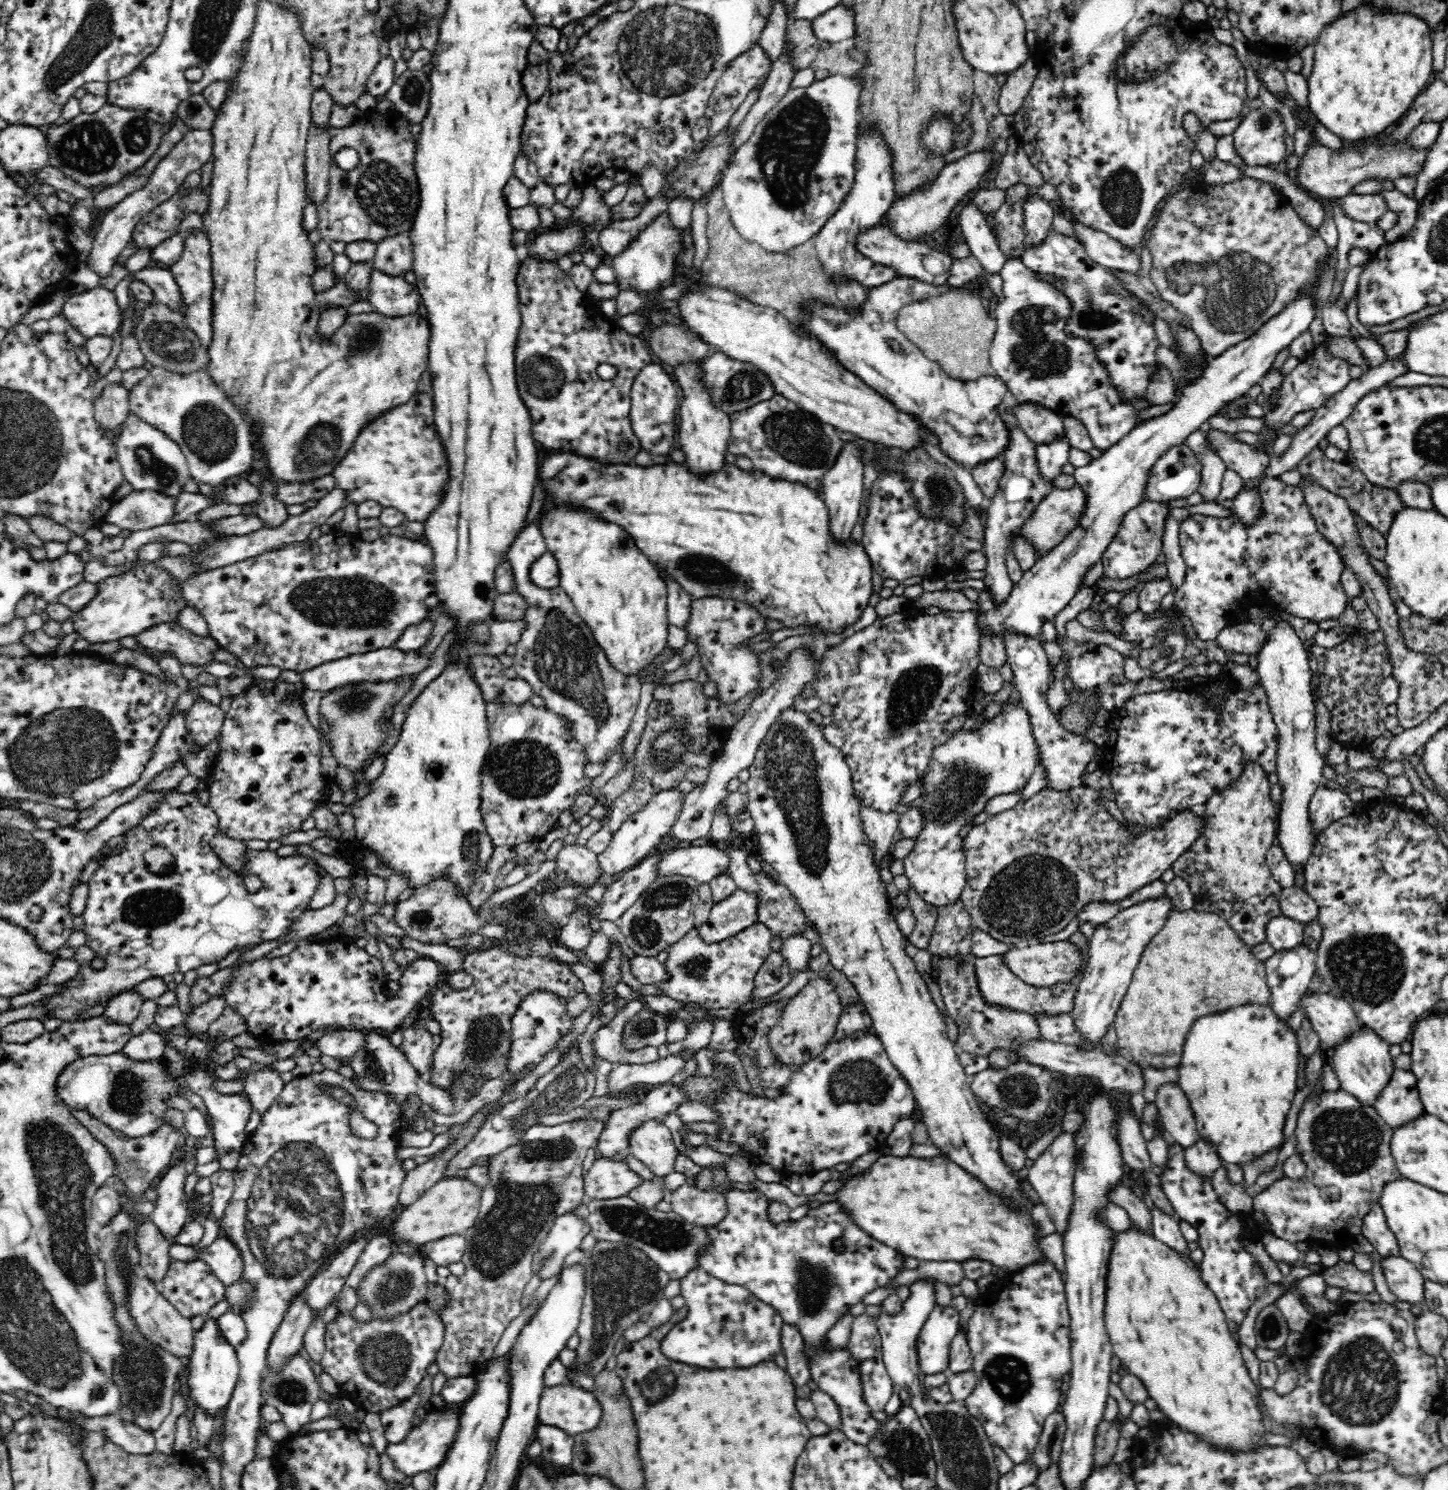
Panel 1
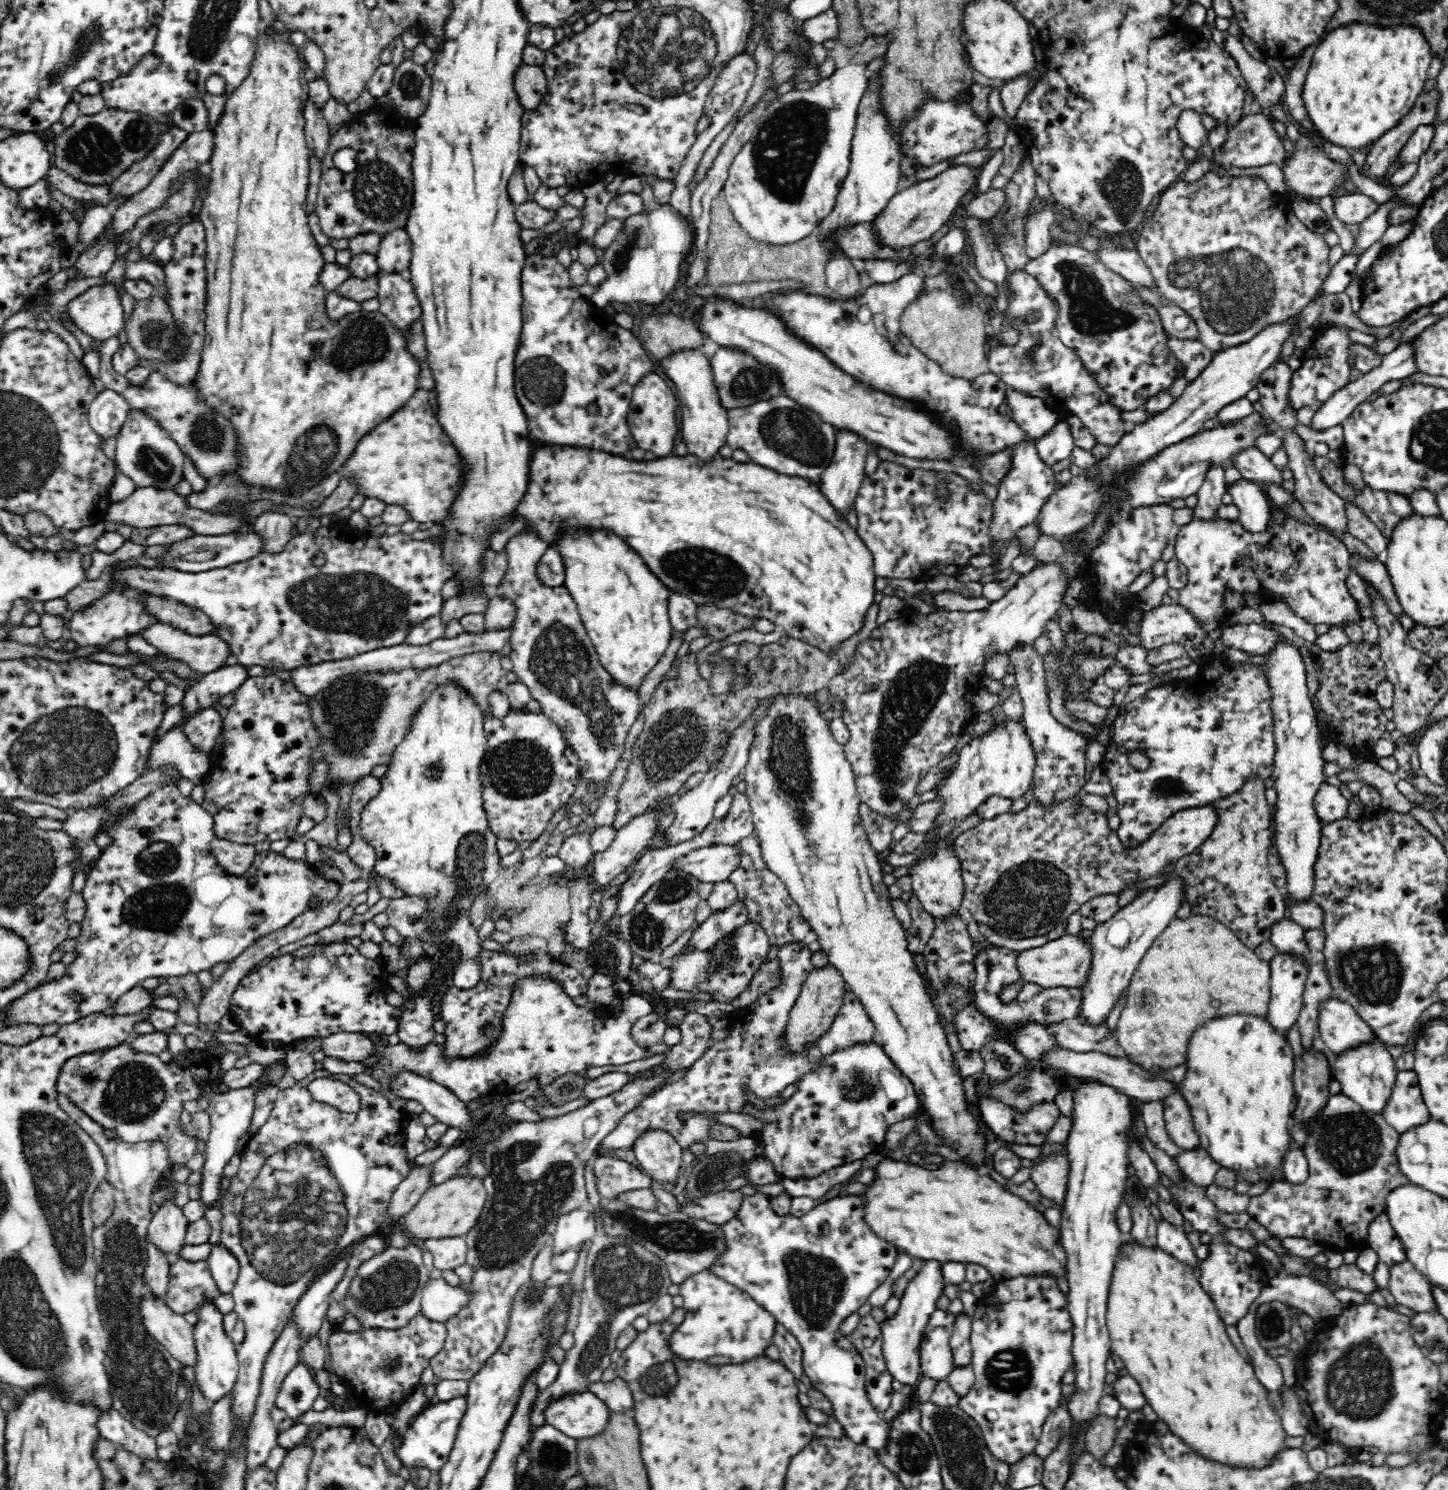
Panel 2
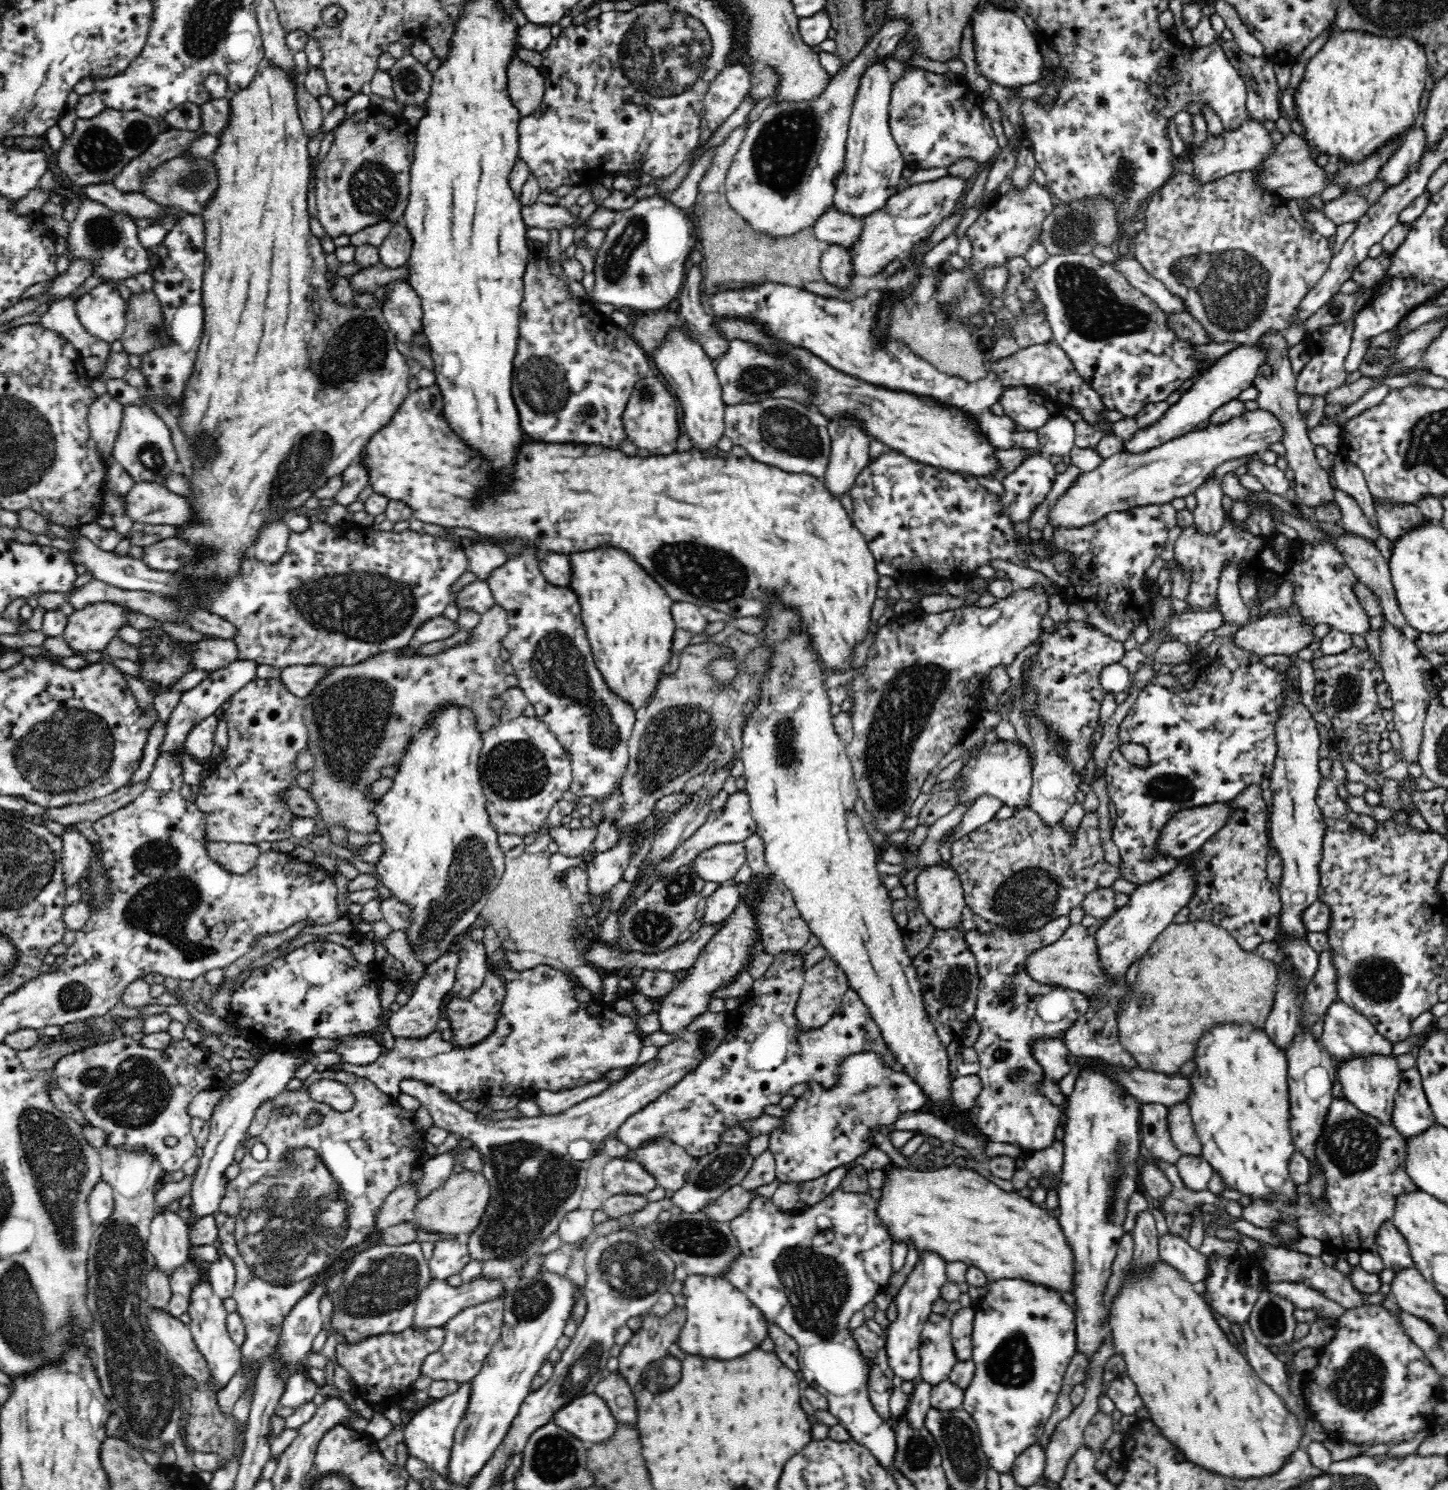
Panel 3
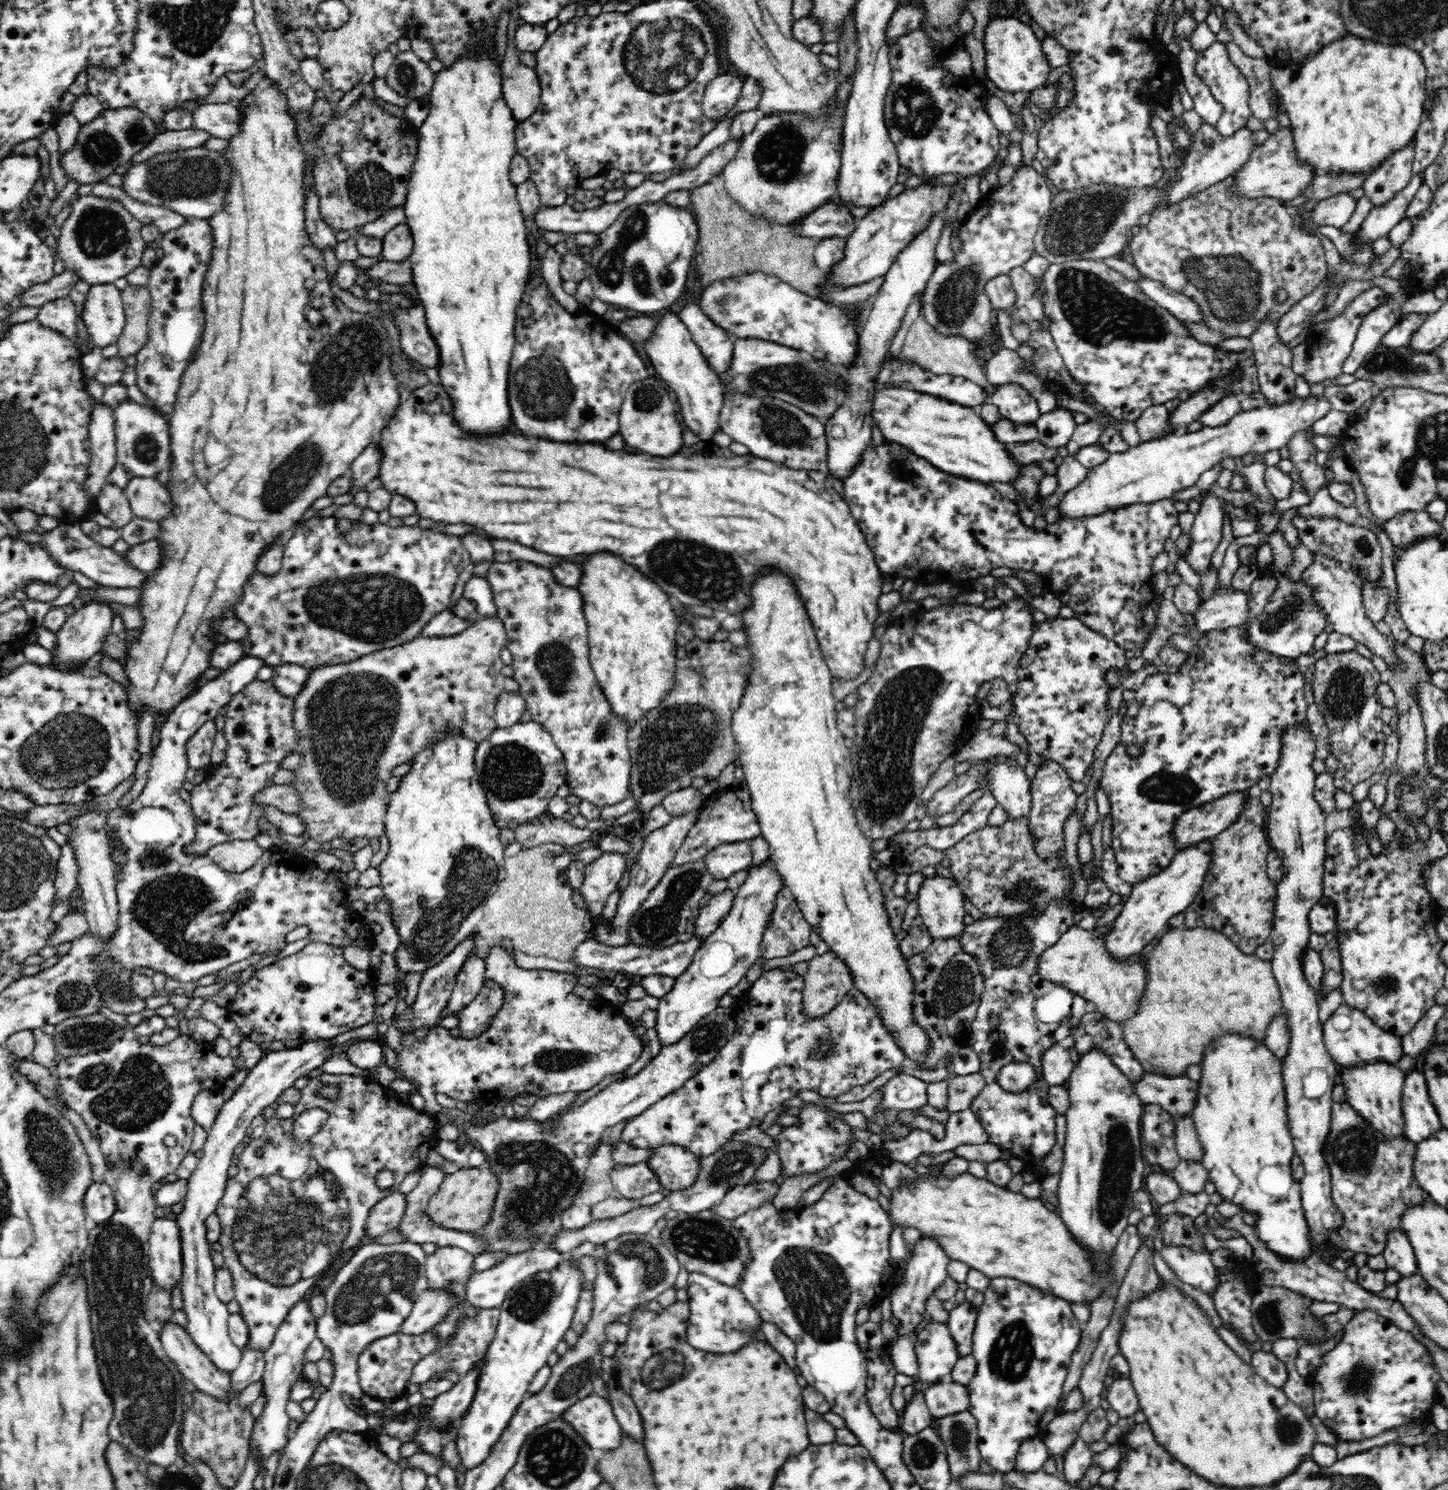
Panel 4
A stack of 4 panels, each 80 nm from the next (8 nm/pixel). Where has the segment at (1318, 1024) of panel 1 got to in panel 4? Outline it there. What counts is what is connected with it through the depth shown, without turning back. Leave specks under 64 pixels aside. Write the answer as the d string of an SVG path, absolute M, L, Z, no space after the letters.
M1342 1003L1323 1024L1323 1041L1330 1056L1344 1068L1360 1067L1362 1064L1387 1062L1396 1065L1404 1055L1402 1041L1396 1034L1380 1029L1361 1010Z

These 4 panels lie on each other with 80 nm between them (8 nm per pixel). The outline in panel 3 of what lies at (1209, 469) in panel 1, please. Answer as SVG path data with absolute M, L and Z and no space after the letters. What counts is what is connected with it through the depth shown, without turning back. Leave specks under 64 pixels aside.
M1210 480L1195 491L1197 506L1193 511L1193 522L1200 533L1214 534L1227 520L1222 509L1223 491L1221 480Z

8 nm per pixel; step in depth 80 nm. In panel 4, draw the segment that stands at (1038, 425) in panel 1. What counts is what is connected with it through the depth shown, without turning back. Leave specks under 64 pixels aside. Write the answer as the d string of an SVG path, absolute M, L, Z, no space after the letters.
M1004 383L995 385L990 391L988 401L994 404L1002 419L1012 423L1030 425L1041 416L1036 399L1016 383Z

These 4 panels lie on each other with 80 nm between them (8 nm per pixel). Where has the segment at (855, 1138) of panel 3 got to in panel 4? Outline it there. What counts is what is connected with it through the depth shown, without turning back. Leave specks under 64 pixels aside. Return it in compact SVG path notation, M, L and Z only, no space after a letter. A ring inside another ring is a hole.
M902 1073L902 1076L892 1077L884 1086L884 1100L880 1110L898 1108L898 1110L914 1110L926 1104L927 1083L914 1076ZM806 1104L800 1114L800 1124L786 1128L778 1136L776 1151L779 1154L782 1163L782 1174L784 1176L795 1177L801 1173L819 1173L827 1169L832 1161L842 1160L846 1152L850 1152L852 1136L850 1128L846 1126L844 1120L838 1120L838 1113L834 1114L836 1120L832 1122L832 1114L822 1110L824 1106L816 1104Z

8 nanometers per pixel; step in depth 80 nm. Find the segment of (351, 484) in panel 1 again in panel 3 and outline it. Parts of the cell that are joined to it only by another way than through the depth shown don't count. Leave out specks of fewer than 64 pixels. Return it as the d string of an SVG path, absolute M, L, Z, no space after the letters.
M434 384L426 388L418 387L415 391L409 392L391 419L378 434L374 434L364 448L366 464L372 468L370 472L370 482L374 484L376 493L383 494L385 498L405 502L413 510L413 519L422 520L429 529L438 526L470 528L480 535L486 537L496 537L501 539L511 539L524 546L533 546L542 551L542 554L554 552L564 554L564 550L576 550L576 546L588 546L588 542L620 542L624 550L633 559L638 560L638 565L647 571L649 575L666 591L666 594L673 601L684 601L699 606L701 609L714 609L726 612L731 616L755 616L760 617L767 610L767 603L772 597L780 600L780 605L791 606L799 613L799 618L805 626L807 632L811 634L813 647L820 653L820 658L824 659L826 665L847 672L851 668L851 654L854 647L861 643L869 632L872 607L876 604L878 596L878 581L880 573L877 572L876 560L867 546L864 535L853 524L852 518L848 516L846 509L840 503L838 496L832 495L826 486L826 480L812 477L805 473L786 473L776 466L763 464L754 461L751 457L736 457L732 452L724 452L716 447L706 451L690 449L685 452L676 452L666 456L626 456L620 450L604 450L604 446L560 446L560 444L522 444L518 452L518 462L516 470L512 476L512 484L506 490L500 490L494 486L492 478L491 462L484 460L482 453L474 452L468 448L456 432L448 425L444 418L444 403L441 390Z

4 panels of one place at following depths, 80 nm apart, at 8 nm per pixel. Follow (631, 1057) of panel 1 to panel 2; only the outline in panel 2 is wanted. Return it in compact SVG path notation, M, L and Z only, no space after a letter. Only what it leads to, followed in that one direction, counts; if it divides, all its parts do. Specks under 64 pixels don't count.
M522 978L522 980L518 980L518 986L512 992L512 1000L510 1000L508 1010L504 1010L504 1022L502 1022L502 1026L505 1027L504 1035L496 1042L494 1048L490 1048L490 1052L486 1056L470 1058L468 1061L461 1058L446 1061L441 1057L442 1044L434 1042L428 1044L422 1052L412 1052L400 1041L394 1046L384 1045L384 1060L376 1070L363 1070L363 1066L359 1062L343 1061L330 1056L324 1058L323 1068L336 1077L360 1073L368 1074L386 1090L389 1090L387 1080L393 1077L396 1071L410 1069L418 1075L446 1086L456 1093L460 1100L468 1103L486 1097L490 1091L502 1095L519 1083L529 1080L537 1080L539 1085L551 1083L553 1078L564 1074L566 1071L576 1071L586 1075L586 1070L590 1066L622 1066L622 1064L630 1064L630 1062L638 1062L638 1060L649 1060L654 1056L654 1052L646 1047L646 1043L642 1044L641 1040L636 1037L634 1026L642 1017L650 1013L653 1013L653 1009L649 999L646 995L635 992L622 1003L622 1014L616 1014L616 1016L608 1018L606 1022L590 1022L590 1020L596 1018L595 1012L589 1012L587 1007L576 1006L571 997L563 992L560 985L546 980L546 978Z

